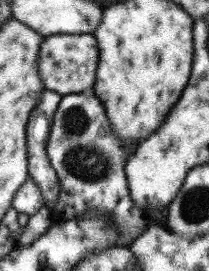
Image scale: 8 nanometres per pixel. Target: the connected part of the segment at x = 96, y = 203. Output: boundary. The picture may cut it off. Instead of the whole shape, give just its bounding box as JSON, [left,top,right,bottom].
[46,93,147,246]

